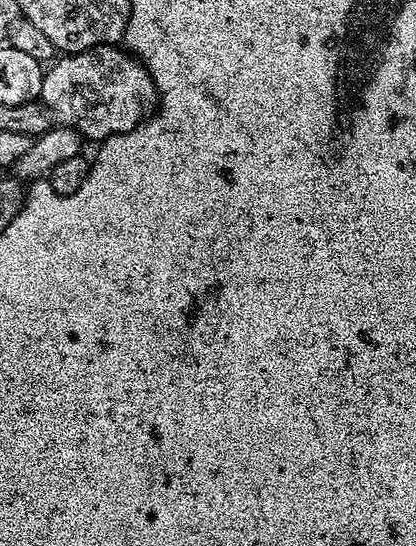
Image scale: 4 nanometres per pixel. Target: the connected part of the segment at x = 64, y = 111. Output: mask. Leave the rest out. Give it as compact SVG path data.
M117 44L98 45L95 49L59 56L42 74L40 100L49 107L51 118L59 126L75 129L87 142L101 143L112 135L127 133L142 124L148 111L155 108L156 90L146 66L137 57Z

